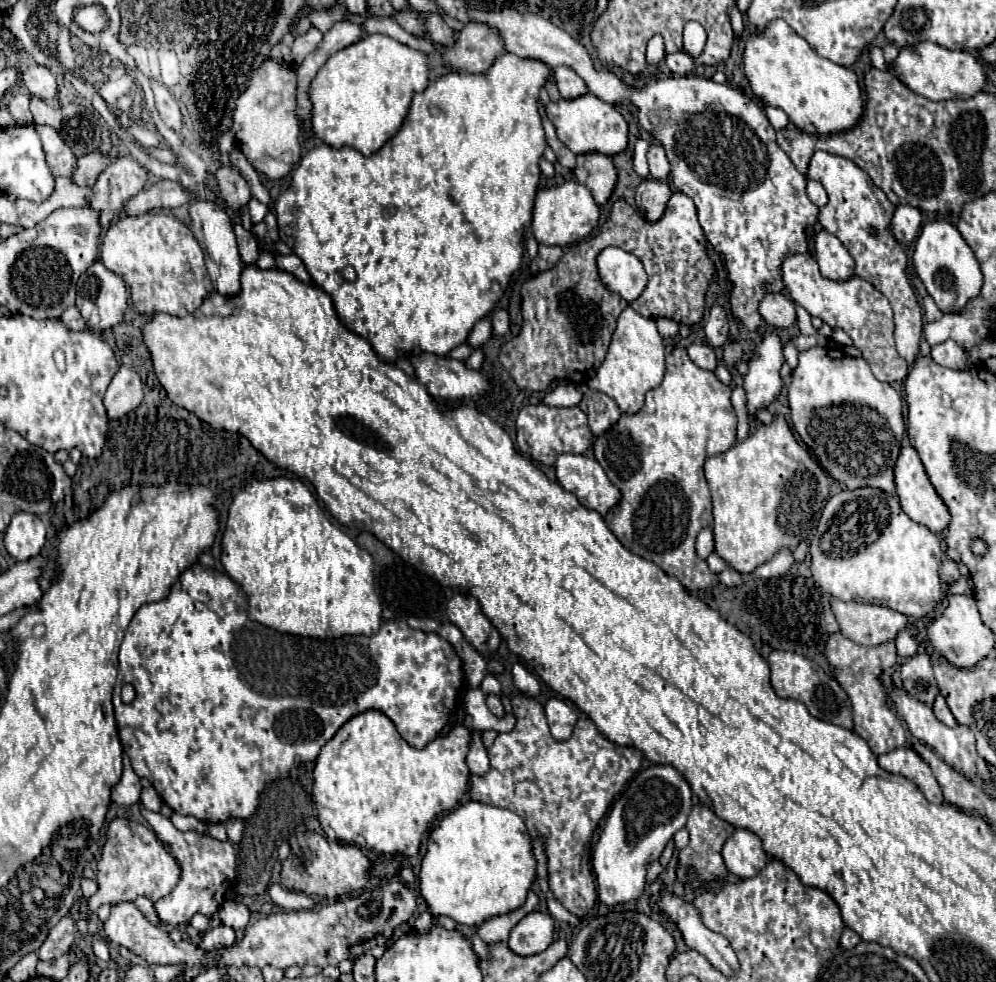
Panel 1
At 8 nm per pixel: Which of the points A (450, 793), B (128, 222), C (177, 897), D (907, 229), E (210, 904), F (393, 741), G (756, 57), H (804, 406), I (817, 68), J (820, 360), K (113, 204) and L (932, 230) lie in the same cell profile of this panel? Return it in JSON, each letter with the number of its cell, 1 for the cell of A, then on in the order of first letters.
{"A":1,"B":2,"C":3,"D":4,"E":3,"F":1,"G":5,"H":6,"I":5,"J":6,"K":7,"L":8}

